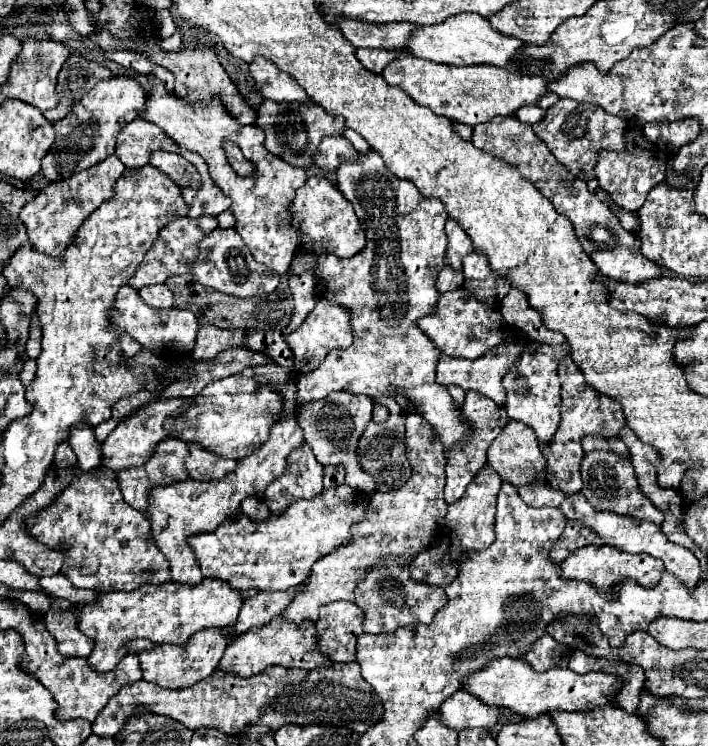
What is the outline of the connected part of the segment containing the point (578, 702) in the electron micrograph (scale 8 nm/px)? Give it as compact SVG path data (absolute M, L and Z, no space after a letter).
M501 657L491 661L485 669L473 673L463 681L463 689L477 695L487 705L507 707L517 713L521 719L535 719L547 711L583 711L589 713L597 707L613 705L613 689L617 689L621 677L609 673L573 673L567 667L553 667L545 673L537 673L527 661Z

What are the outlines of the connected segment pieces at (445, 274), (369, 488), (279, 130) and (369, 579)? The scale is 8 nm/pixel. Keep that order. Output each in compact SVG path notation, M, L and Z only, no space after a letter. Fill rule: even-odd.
M443 267L443 271L437 277L437 291L439 293L447 293L447 291L455 291L463 285L463 273L453 271L449 267Z
M347 391L339 393L329 393L321 401L305 403L297 411L297 421L303 427L305 433L305 443L313 449L317 461L321 465L343 465L345 467L345 483L361 493L373 493L373 477L365 473L357 461L357 443L361 439L361 433L365 431L367 423L371 421L371 409L373 409L373 399L365 395L353 395Z
M265 101L257 111L257 125L265 131L265 149L283 159L285 163L301 169L313 167L313 157L317 153L317 145L323 137L337 137L345 131L345 119L325 113L321 105L305 105L305 103L277 103Z
M411 561L377 563L367 573L367 577L355 587L355 603L365 611L365 633L391 633L397 627L409 623L429 625L433 615L447 603L447 595L443 589L409 579L409 563Z

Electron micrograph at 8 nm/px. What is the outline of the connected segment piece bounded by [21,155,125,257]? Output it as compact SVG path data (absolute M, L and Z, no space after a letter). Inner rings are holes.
M111 155L105 161L93 165L93 169L85 169L81 173L67 177L65 181L55 181L43 187L39 195L21 209L21 221L27 227L29 241L45 255L59 257L65 251L65 247L73 241L85 217L89 217L105 199L111 197L113 183L121 177L123 169L125 165L121 165L119 157Z

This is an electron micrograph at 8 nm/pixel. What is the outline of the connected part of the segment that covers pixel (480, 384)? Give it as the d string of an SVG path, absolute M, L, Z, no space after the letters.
M503 351L485 353L475 361L441 355L437 365L437 383L459 385L465 391L473 389L487 395L497 405L503 405L505 389L501 385L501 379L511 367L513 367L513 355Z

